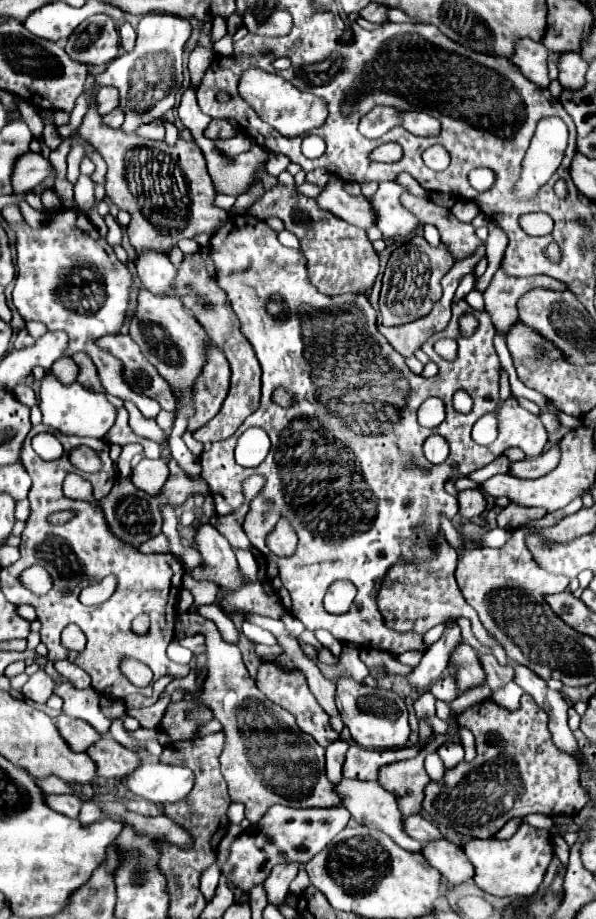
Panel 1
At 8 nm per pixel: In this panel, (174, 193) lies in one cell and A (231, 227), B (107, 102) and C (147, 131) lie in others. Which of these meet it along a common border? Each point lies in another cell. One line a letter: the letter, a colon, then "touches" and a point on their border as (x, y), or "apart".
A: touches (221, 226)
B: touches (97, 105)
C: touches (149, 138)

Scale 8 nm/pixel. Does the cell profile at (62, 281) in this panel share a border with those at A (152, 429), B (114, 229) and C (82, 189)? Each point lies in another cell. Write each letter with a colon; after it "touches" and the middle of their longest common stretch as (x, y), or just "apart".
A: touches (139, 409)
B: touches (107, 242)
C: touches (80, 212)

